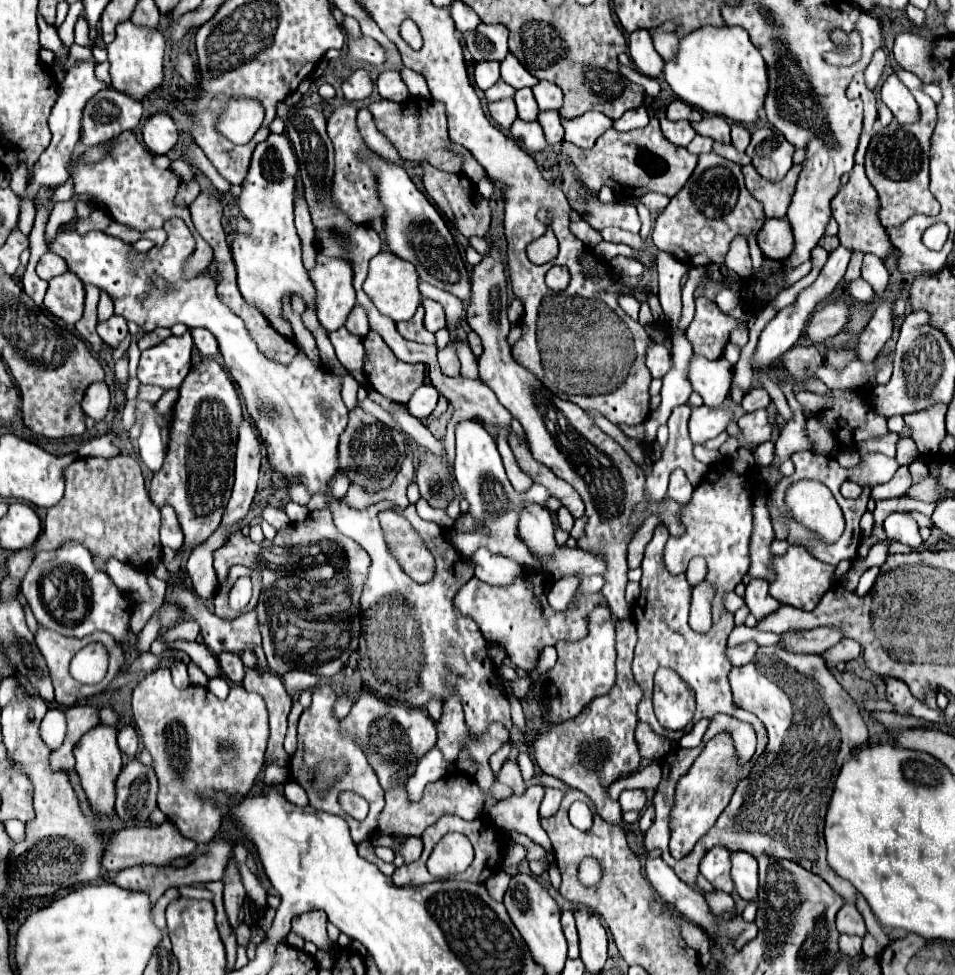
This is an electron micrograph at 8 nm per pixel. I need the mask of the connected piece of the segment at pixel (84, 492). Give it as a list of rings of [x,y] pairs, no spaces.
[[[118,454],[116,458],[84,458],[76,464],[70,464],[64,472],[66,476],[66,492],[64,498],[48,508],[48,516],[44,522],[44,534],[38,538],[32,550],[14,552],[6,560],[8,576],[2,580],[2,596],[16,596],[20,580],[24,578],[34,554],[38,550],[56,550],[66,540],[76,540],[84,544],[100,562],[110,556],[132,562],[134,566],[150,570],[160,562],[160,512],[150,502],[148,492],[144,488],[144,478],[140,474],[138,462],[128,454]]]

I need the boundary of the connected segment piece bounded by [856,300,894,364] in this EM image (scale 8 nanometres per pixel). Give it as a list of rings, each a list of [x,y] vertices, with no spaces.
[[[878,300],[872,320],[862,332],[862,340],[858,340],[858,346],[856,346],[858,360],[866,364],[874,362],[878,352],[890,338],[892,328],[894,328],[894,300]]]

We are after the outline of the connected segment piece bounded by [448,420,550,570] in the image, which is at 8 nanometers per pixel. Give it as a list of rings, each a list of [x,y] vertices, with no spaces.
[[[462,420],[456,424],[456,460],[454,460],[454,474],[456,482],[460,486],[462,496],[470,502],[470,514],[482,522],[482,532],[462,533],[450,529],[448,540],[456,550],[460,550],[462,556],[470,556],[476,548],[484,546],[490,552],[508,556],[516,560],[520,566],[526,566],[528,570],[538,570],[540,562],[534,560],[534,556],[528,552],[526,544],[522,544],[518,536],[518,512],[526,502],[538,502],[546,504],[550,494],[544,486],[532,484],[530,492],[526,494],[516,494],[506,478],[502,458],[496,450],[496,442],[492,434],[486,430],[484,424],[478,420]]]

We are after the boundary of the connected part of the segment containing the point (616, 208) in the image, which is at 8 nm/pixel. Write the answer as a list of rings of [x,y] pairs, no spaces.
[[[596,194],[586,200],[584,220],[596,228],[604,230],[608,226],[616,226],[632,233],[639,233],[641,221],[636,207],[624,202],[600,202]]]

